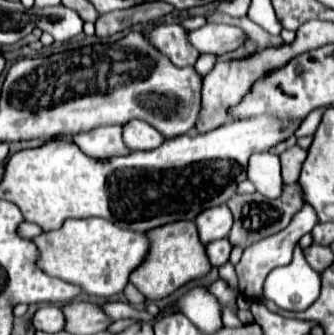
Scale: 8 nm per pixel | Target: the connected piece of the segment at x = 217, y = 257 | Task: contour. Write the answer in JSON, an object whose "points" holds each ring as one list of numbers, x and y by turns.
{"points":[[214,240,214,242,206,244,206,254,208,254,212,266,222,266,224,262,228,262,230,250,232,250,232,246,228,240]]}

